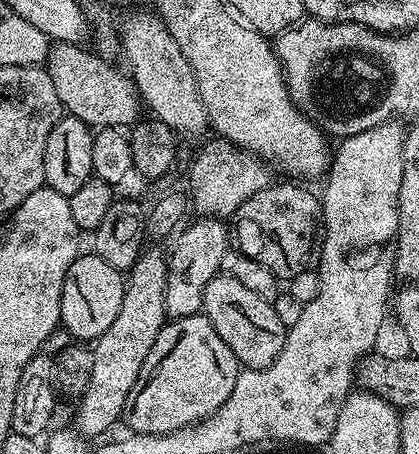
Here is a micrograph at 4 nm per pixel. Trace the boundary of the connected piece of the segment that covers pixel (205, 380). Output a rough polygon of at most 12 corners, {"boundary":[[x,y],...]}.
{"boundary":[[202,315],[168,320],[122,424],[165,435],[233,395],[239,360]]}

